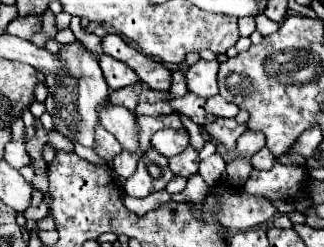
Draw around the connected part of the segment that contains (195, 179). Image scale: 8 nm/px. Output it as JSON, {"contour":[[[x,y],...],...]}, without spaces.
{"contour":[[[198,173],[188,179],[186,189],[182,193],[171,195],[171,199],[175,202],[194,201],[194,203],[202,203],[204,197],[206,197],[206,183],[204,183],[204,179]]]}

